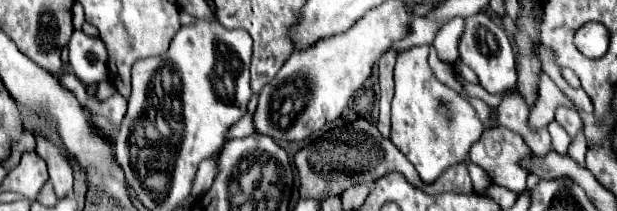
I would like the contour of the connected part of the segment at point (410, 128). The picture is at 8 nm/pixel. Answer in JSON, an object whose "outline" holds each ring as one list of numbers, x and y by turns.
{"outline":[[428,45,402,51,394,71,396,95,391,104,390,141,416,167,422,183,430,185,448,167,464,161,484,127,474,107,454,89,440,83,428,65]]}

